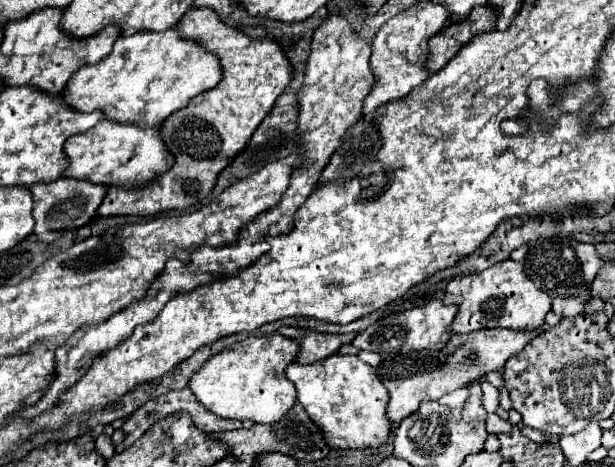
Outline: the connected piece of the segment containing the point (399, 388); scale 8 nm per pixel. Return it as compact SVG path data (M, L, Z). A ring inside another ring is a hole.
M542 327L534 329L534 331L512 331L512 329L480 329L480 331L472 331L468 335L452 335L450 341L446 343L444 349L440 351L412 351L408 355L398 355L390 361L384 361L382 365L376 367L378 379L382 381L382 385L388 389L390 395L390 403L386 409L386 417L394 423L402 421L404 417L408 417L412 411L418 411L420 403L424 399L440 399L442 395L458 389L458 387L466 387L472 381L478 381L482 375L486 375L488 371L500 371L504 367L504 363L512 357L518 355L526 343L530 343L530 339L542 335Z

